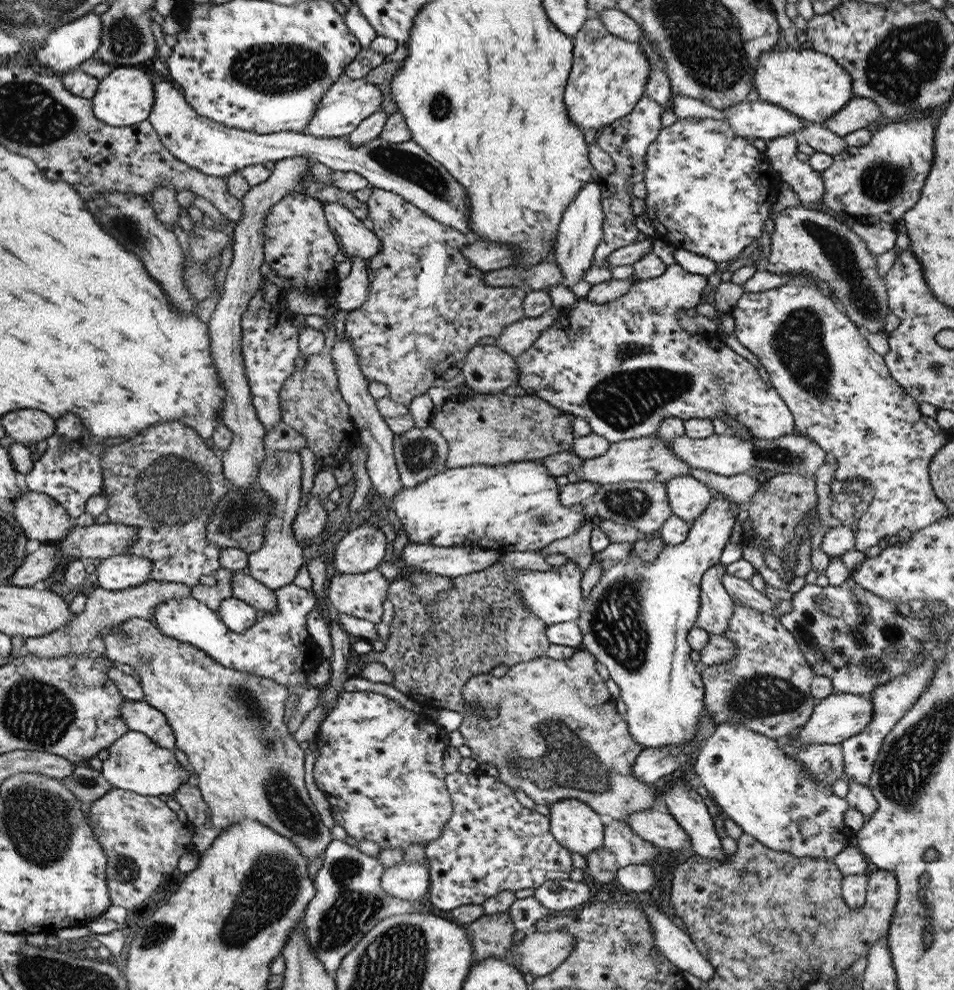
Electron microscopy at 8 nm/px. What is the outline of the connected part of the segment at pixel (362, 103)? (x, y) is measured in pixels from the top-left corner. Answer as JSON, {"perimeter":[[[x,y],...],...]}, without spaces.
{"perimeter":[[[364,77],[360,79],[343,78],[328,88],[323,99],[320,100],[318,108],[316,108],[315,116],[312,116],[308,127],[304,128],[302,132],[318,137],[346,137],[364,119],[367,119],[374,112],[380,111],[380,104],[382,104],[380,87]]]}

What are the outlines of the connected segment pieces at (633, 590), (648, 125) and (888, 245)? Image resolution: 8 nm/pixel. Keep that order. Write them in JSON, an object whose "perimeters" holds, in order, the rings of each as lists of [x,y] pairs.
{"perimeters":[[[[712,498],[710,505],[702,511],[702,515],[696,517],[694,523],[690,524],[690,532],[688,537],[683,543],[676,544],[676,546],[666,545],[664,550],[658,554],[658,558],[652,562],[652,564],[646,564],[642,562],[640,558],[636,556],[628,556],[620,561],[612,563],[606,567],[603,576],[598,580],[596,586],[590,590],[587,598],[583,598],[582,610],[576,622],[581,630],[583,641],[582,645],[588,653],[591,653],[597,662],[602,663],[608,669],[610,673],[610,679],[612,679],[620,688],[620,700],[626,704],[626,725],[628,726],[628,732],[632,736],[634,742],[638,742],[643,748],[670,748],[670,746],[686,746],[688,742],[694,740],[696,736],[696,727],[704,714],[705,702],[704,693],[705,689],[703,681],[701,680],[700,669],[696,668],[694,662],[690,658],[690,652],[692,648],[688,642],[688,631],[694,627],[696,617],[700,610],[700,583],[702,582],[702,575],[710,567],[720,563],[722,551],[729,543],[730,534],[736,526],[736,512],[734,512],[734,502],[730,499],[718,499]]],[[[644,94],[632,112],[614,120],[608,126],[600,128],[596,134],[596,143],[612,157],[615,167],[611,174],[603,179],[598,177],[596,180],[601,191],[600,203],[602,211],[604,211],[604,222],[603,236],[594,253],[593,264],[600,268],[611,269],[613,266],[606,261],[606,258],[612,252],[643,238],[636,224],[636,216],[632,211],[632,196],[628,192],[630,190],[628,186],[633,187],[634,184],[645,181],[646,150],[663,129],[660,118],[665,110],[666,108],[662,104]]],[[[886,222],[850,224],[851,230],[859,237],[870,250],[870,254],[878,256],[895,247],[897,227]]]]}

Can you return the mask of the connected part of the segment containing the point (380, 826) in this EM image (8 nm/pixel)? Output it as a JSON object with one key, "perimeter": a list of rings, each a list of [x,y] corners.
{"perimeter":[[[343,691],[339,694],[338,702],[334,704],[330,715],[321,722],[317,738],[314,740],[317,744],[317,749],[320,750],[320,755],[318,755],[314,763],[314,782],[330,803],[331,815],[336,820],[336,824],[342,826],[346,830],[346,834],[350,838],[355,838],[357,842],[360,840],[370,840],[370,842],[376,842],[384,850],[386,848],[402,848],[405,850],[412,846],[412,844],[418,844],[422,848],[424,846],[427,847],[428,844],[432,843],[432,840],[442,836],[442,830],[444,830],[444,826],[450,820],[453,812],[452,799],[445,787],[445,777],[447,774],[443,770],[444,753],[449,744],[448,734],[445,734],[436,723],[432,724],[432,720],[424,720],[423,717],[425,716],[416,715],[410,710],[405,710],[396,700],[383,694],[369,691]]]}

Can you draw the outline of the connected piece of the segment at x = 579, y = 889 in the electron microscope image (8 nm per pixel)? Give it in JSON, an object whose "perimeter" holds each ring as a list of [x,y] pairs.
{"perimeter":[[[572,879],[544,881],[530,893],[550,911],[576,908],[576,906],[588,902],[591,896],[588,885]]]}

